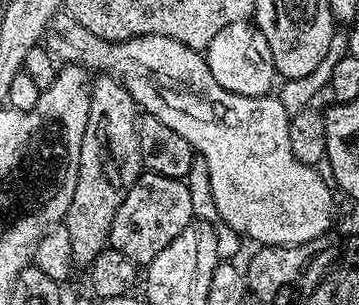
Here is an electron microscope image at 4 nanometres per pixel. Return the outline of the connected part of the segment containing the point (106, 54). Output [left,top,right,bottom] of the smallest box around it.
[44,21,335,247]

